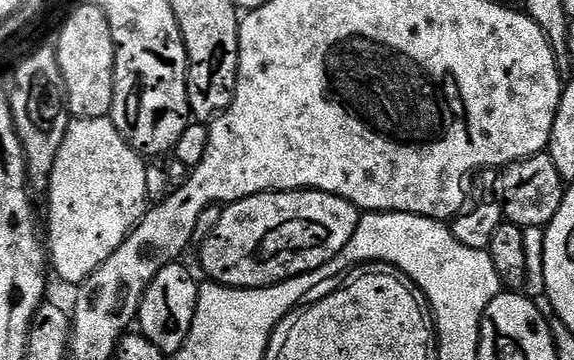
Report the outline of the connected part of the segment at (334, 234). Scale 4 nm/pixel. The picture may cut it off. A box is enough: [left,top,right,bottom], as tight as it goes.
[203,189,360,289]

